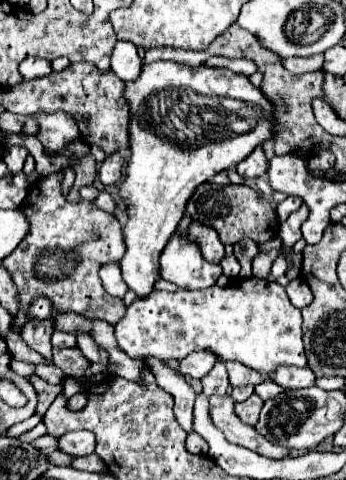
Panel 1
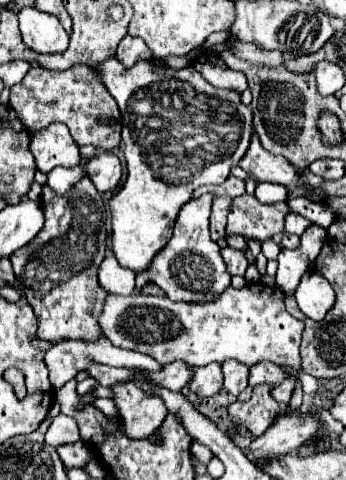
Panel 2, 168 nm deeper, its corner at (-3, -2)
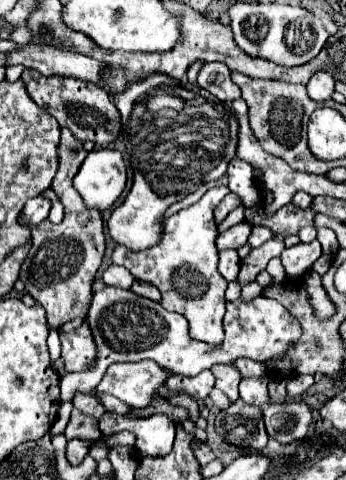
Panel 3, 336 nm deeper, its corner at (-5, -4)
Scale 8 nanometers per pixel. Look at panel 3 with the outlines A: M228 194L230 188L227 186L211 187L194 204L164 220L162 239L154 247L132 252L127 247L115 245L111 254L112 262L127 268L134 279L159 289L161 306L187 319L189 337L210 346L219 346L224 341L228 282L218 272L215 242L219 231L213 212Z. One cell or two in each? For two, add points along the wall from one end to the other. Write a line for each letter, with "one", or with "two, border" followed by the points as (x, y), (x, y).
A: one

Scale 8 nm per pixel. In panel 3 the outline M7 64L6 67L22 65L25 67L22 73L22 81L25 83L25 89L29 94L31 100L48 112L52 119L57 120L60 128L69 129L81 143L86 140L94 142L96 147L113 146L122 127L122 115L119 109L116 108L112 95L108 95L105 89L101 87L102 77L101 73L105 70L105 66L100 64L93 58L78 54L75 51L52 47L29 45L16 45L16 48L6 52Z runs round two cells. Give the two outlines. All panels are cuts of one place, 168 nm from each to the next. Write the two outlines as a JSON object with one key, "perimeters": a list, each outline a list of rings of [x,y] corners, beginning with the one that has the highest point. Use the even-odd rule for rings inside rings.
{"perimeters":[[[[29,44],[24,46],[16,45],[15,49],[6,52],[6,54],[6,67],[22,65],[25,69],[32,69],[36,70],[36,72],[40,72],[43,76],[71,76],[80,78],[80,80],[85,80],[87,83],[102,85],[101,73],[105,70],[105,66],[93,60],[93,58],[78,54],[75,51],[52,47],[52,45],[41,47]]],[[[25,69],[21,79],[25,83],[25,89],[31,100],[39,108],[47,111],[48,115],[52,116],[52,119],[57,120],[60,128],[69,129],[78,140],[81,140],[81,143],[88,140],[94,142],[96,147],[108,147],[115,144],[118,135],[120,135],[123,117],[120,115],[119,109],[116,108],[112,95],[108,95],[103,87],[71,76],[43,76],[40,72],[32,69]]]]}

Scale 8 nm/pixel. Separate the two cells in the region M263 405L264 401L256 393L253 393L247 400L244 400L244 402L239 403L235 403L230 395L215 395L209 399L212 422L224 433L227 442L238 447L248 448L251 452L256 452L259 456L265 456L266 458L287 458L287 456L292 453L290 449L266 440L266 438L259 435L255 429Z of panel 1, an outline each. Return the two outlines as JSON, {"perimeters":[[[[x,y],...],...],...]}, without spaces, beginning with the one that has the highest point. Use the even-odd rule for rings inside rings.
{"perimeters":[[[[253,393],[244,402],[235,403],[235,412],[242,422],[256,427],[263,405],[264,401],[260,396]]],[[[230,395],[210,397],[209,407],[212,422],[224,433],[230,444],[248,448],[259,456],[271,459],[287,458],[291,455],[290,449],[266,440],[258,434],[255,427],[242,422],[236,415],[235,401]]]]}

